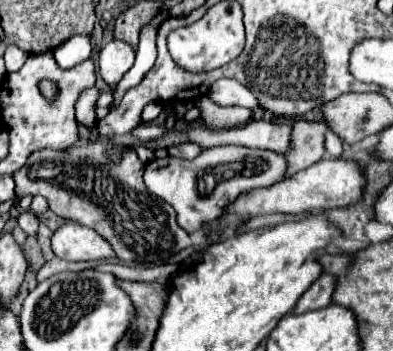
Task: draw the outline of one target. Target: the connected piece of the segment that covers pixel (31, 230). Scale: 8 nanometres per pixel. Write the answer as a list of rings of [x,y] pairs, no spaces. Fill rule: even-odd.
[[[22,212],[18,216],[18,226],[26,234],[26,238],[36,236],[36,232],[38,232],[38,218],[36,218],[36,214],[34,212]]]

